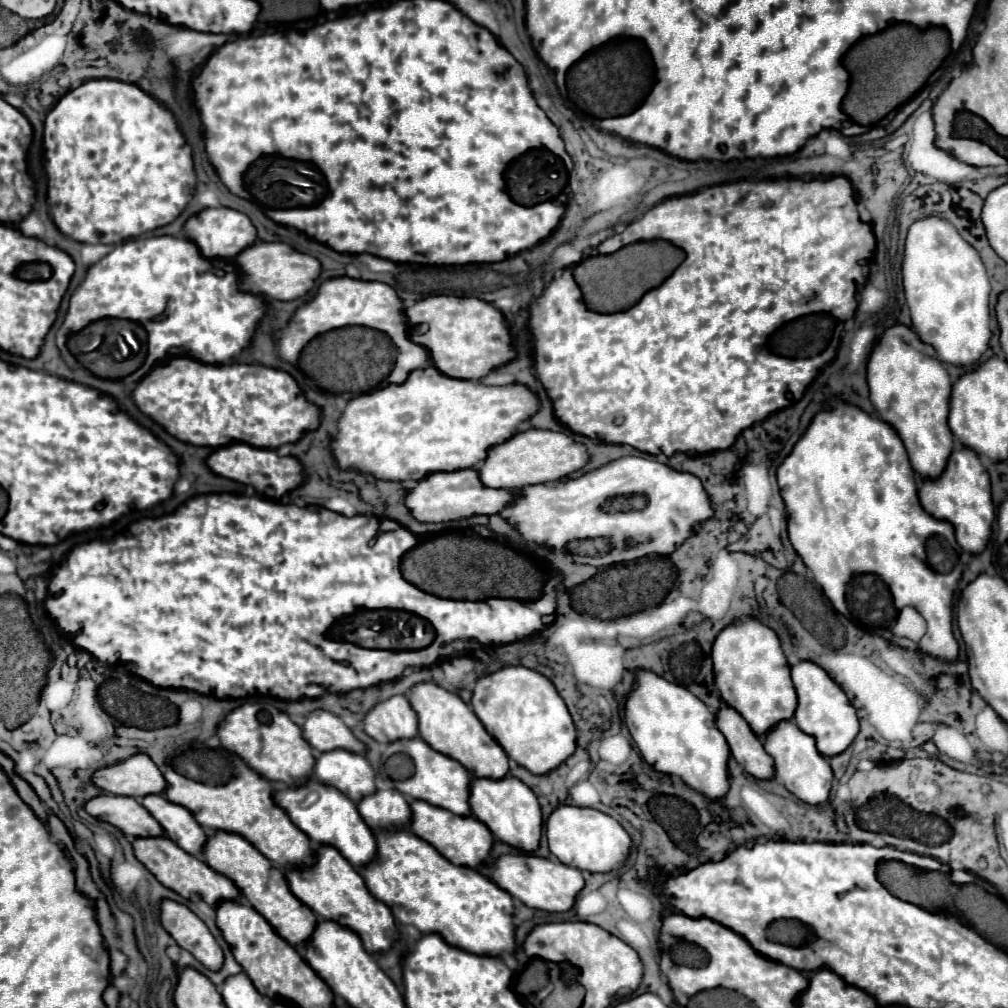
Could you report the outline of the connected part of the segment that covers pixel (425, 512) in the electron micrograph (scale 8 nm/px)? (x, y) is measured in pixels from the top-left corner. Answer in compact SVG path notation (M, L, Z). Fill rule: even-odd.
M461 469L451 473L433 473L419 481L415 489L409 489L405 497L405 505L411 509L413 517L423 523L441 523L441 521L455 521L465 519L471 515L493 515L507 509L515 503L517 493L509 489L491 489L485 487L479 479L477 469Z

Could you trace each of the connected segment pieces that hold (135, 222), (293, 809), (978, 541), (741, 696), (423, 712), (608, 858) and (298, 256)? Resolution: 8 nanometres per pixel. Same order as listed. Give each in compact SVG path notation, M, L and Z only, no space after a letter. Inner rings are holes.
M89 79L81 87L69 91L49 111L49 115L45 119L43 143L45 143L45 169L47 169L47 177L49 177L49 183L47 183L49 197L47 197L47 201L49 201L49 207L51 207L51 215L53 215L55 225L59 227L59 231L63 235L75 239L75 241L81 241L81 243L107 243L107 245L123 243L127 239L139 237L139 235L143 235L147 231L153 231L157 227L173 223L183 213L187 203L191 201L191 193L193 193L195 181L197 181L195 169L193 169L193 159L191 159L191 147L187 145L173 113L133 83L125 83L125 81L117 81L117 79Z
M315 779L309 783L297 787L297 789L281 789L275 791L275 801L279 807L283 807L291 821L315 843L315 845L331 845L335 847L353 867L361 869L373 861L377 855L377 845L375 845L375 833L365 825L363 817L359 815L355 803L345 797L341 791L335 787L323 785Z
M965 447L955 449L941 477L923 481L919 489L919 501L929 515L941 521L949 521L955 527L957 543L961 545L961 549L965 549L971 555L983 553L983 549L987 547L989 535L991 535L991 525L995 521L995 507L991 499L989 473L981 465L977 453Z
M749 619L739 625L725 627L713 643L715 683L725 705L733 707L753 729L755 735L765 735L777 723L793 717L797 709L797 693L791 683L789 663L781 653L781 643L773 629Z
M419 683L411 689L409 703L419 715L419 735L435 751L459 761L471 775L477 775L477 777L501 779L509 773L507 753L485 731L477 715L471 711L471 707L463 699L459 699L459 695L445 691L443 687L433 683Z
M561 805L551 813L545 829L547 829L551 855L555 855L561 863L583 871L591 871L591 873L617 871L623 867L631 851L629 833L611 815L605 815L597 809Z
M257 241L255 245L251 245L243 253L239 253L237 263L239 263L241 275L243 275L241 277L243 291L261 293L263 297L279 299L279 301L291 301L291 299L303 297L315 285L315 279L321 273L319 259L315 259L307 253L299 253L297 249L293 249L291 245L281 243L281 241L277 241L277 243Z

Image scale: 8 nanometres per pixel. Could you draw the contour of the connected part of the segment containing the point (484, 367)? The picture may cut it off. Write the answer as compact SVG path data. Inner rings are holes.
M431 295L407 311L413 327L427 325L425 333L413 335L411 339L429 349L433 365L455 379L483 379L491 369L501 367L515 359L513 337L509 325L499 309L477 297L457 295Z

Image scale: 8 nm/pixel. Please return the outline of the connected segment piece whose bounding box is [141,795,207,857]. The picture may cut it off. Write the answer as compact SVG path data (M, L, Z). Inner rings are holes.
M147 795L141 799L141 805L149 809L149 813L161 823L165 829L165 835L175 841L181 849L187 853L199 857L203 853L203 847L207 843L207 833L203 827L195 821L193 813L189 809L171 803L163 795Z

